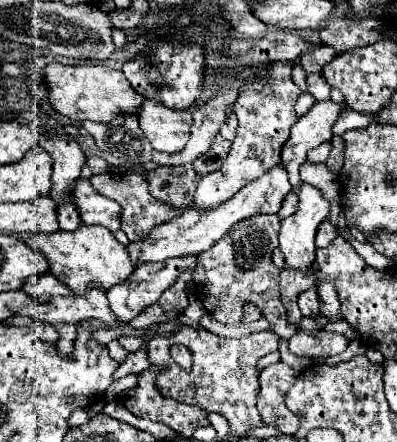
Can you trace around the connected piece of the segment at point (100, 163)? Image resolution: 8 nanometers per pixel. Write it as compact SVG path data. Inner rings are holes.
M89 155L87 157L87 167L93 171L93 173L105 173L107 171L107 161L99 155Z

